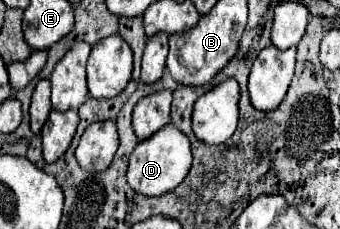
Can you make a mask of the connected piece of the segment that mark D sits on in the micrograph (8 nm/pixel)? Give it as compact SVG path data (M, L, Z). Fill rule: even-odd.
M172 123L156 131L150 139L140 141L140 145L134 149L128 161L128 185L148 197L164 195L172 189L176 189L192 165L192 153L190 153L190 141L188 137L176 129Z

